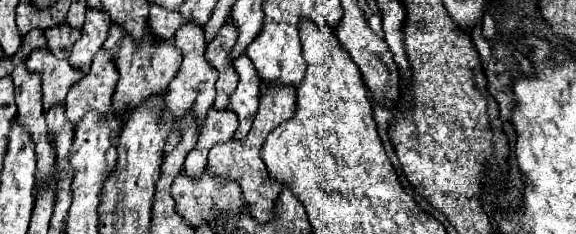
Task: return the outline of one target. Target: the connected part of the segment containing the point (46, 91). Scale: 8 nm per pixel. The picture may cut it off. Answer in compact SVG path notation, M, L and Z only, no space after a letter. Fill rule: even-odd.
M34 50L26 60L26 68L28 72L42 76L44 112L64 104L72 84L80 82L80 78L84 76L82 72L76 72L68 64L68 60L58 60L50 50Z

